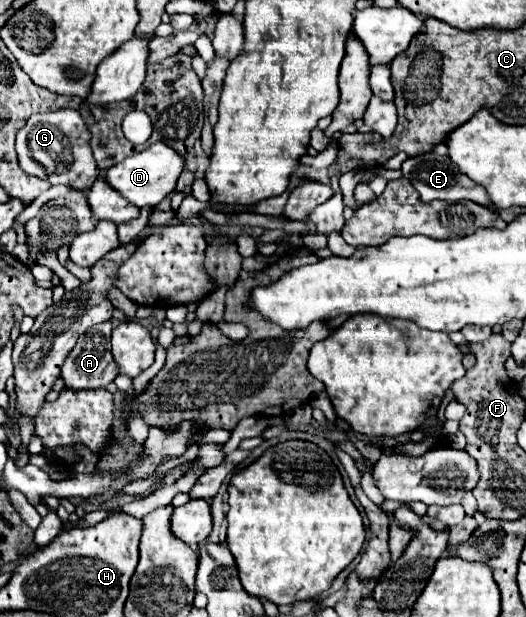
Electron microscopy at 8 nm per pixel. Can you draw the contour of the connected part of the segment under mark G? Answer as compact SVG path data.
M55 110L33 114L27 124L17 132L17 160L23 172L47 180L49 184L69 184L79 190L91 188L99 178L95 158L89 148L89 130L77 110Z

